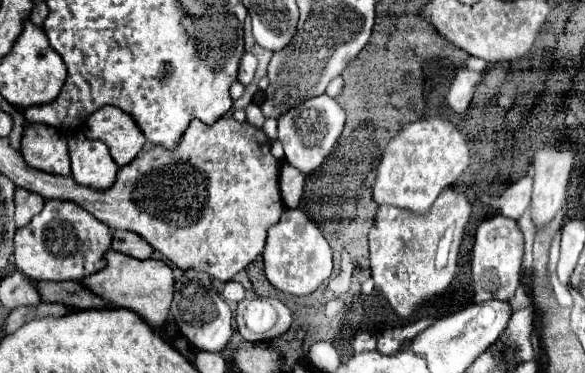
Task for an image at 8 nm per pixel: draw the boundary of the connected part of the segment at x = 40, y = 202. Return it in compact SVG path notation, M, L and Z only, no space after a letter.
M24 188L16 190L16 226L26 226L44 206L44 198Z

